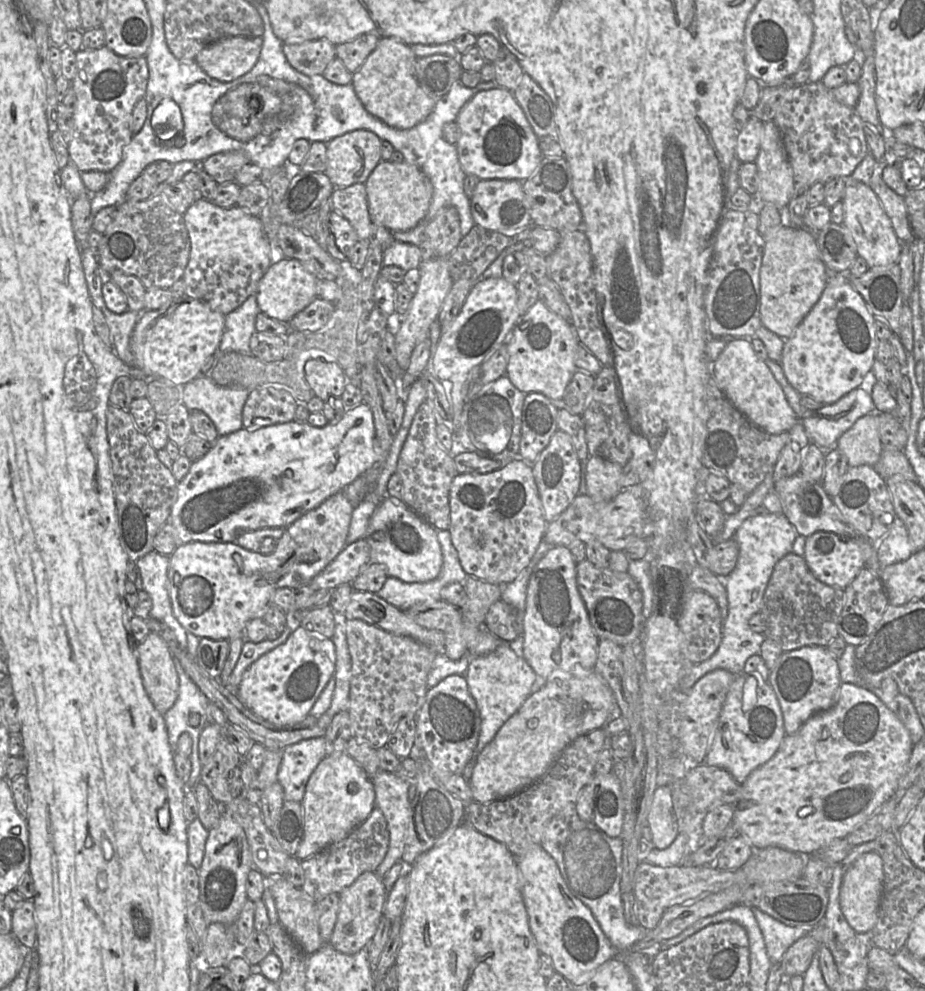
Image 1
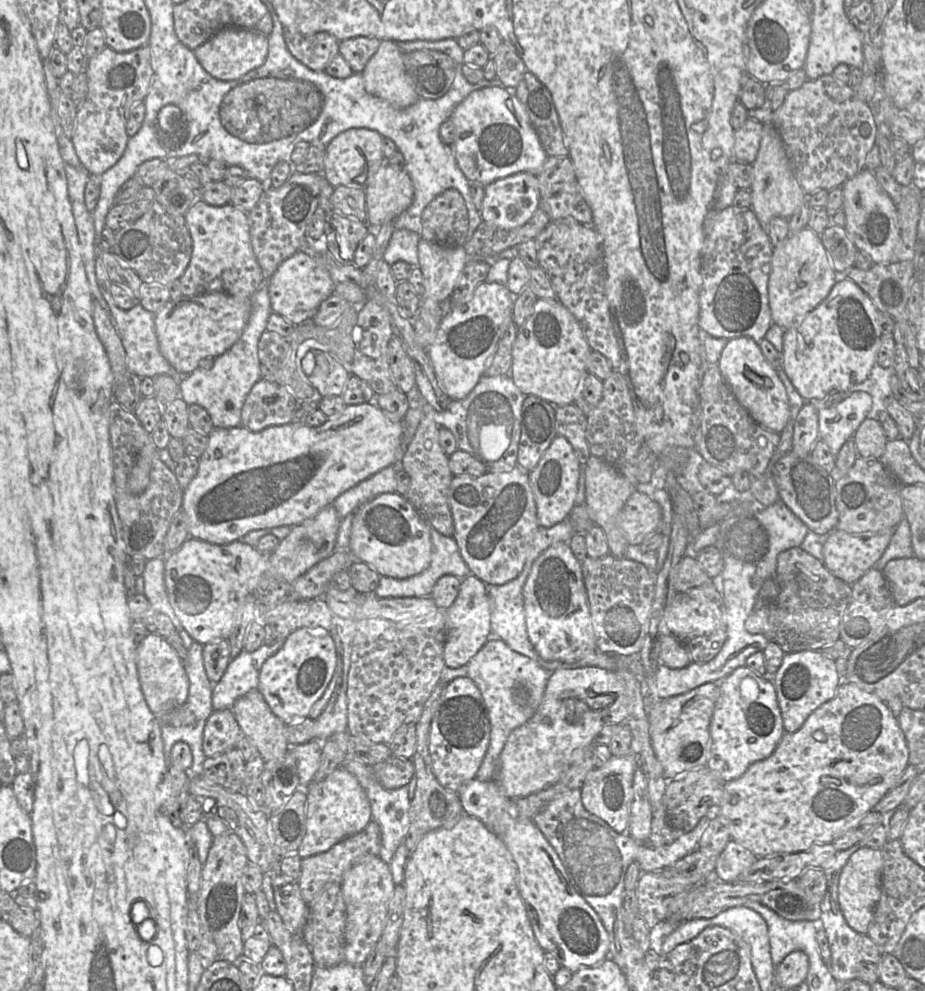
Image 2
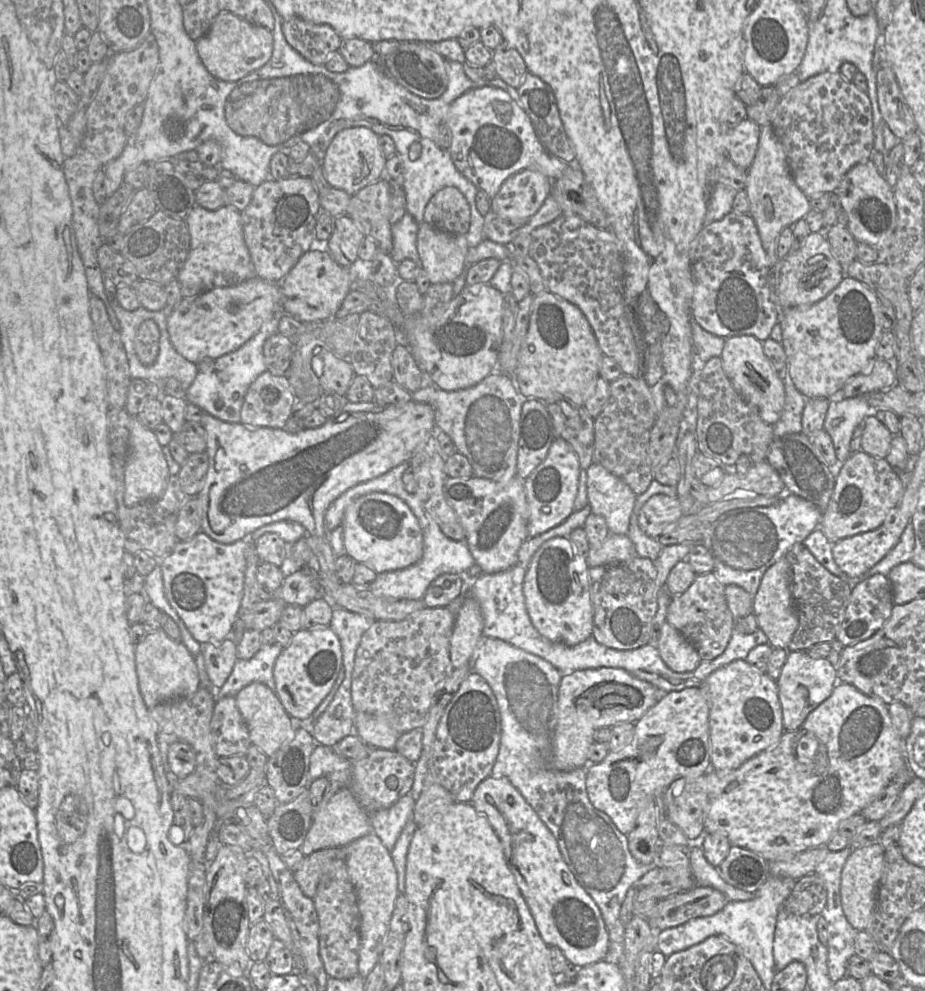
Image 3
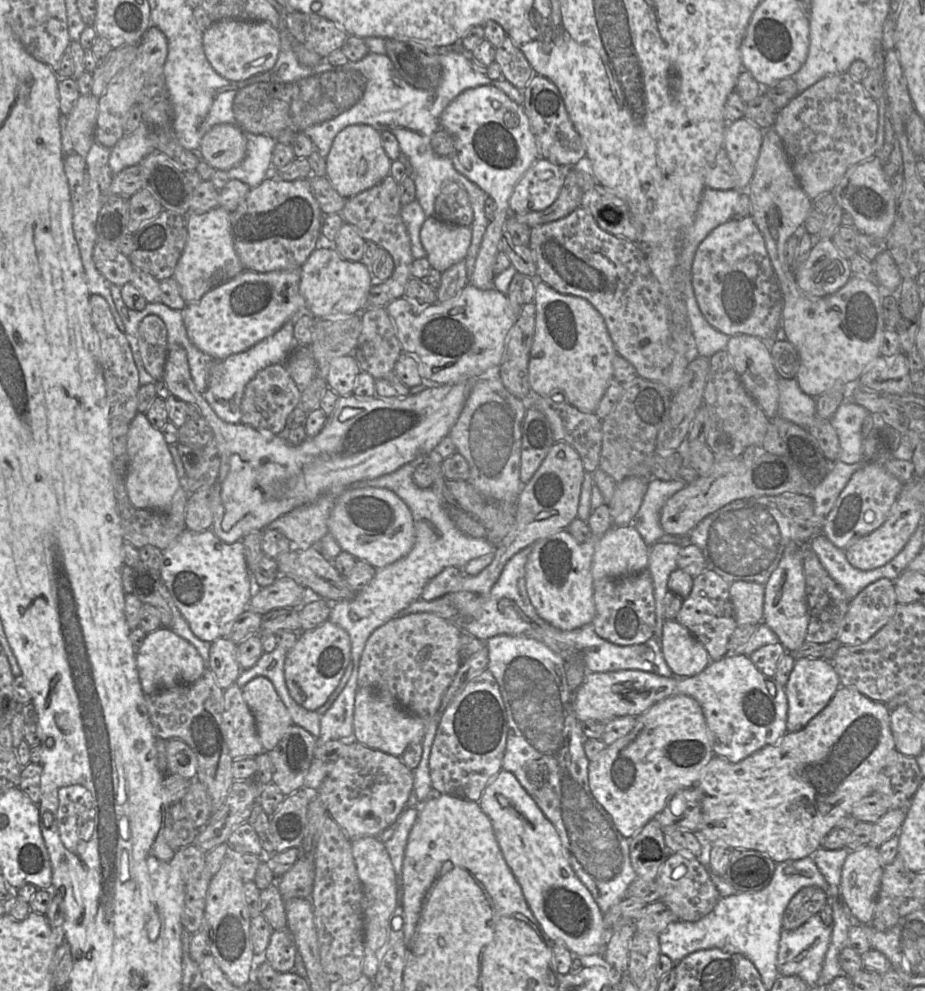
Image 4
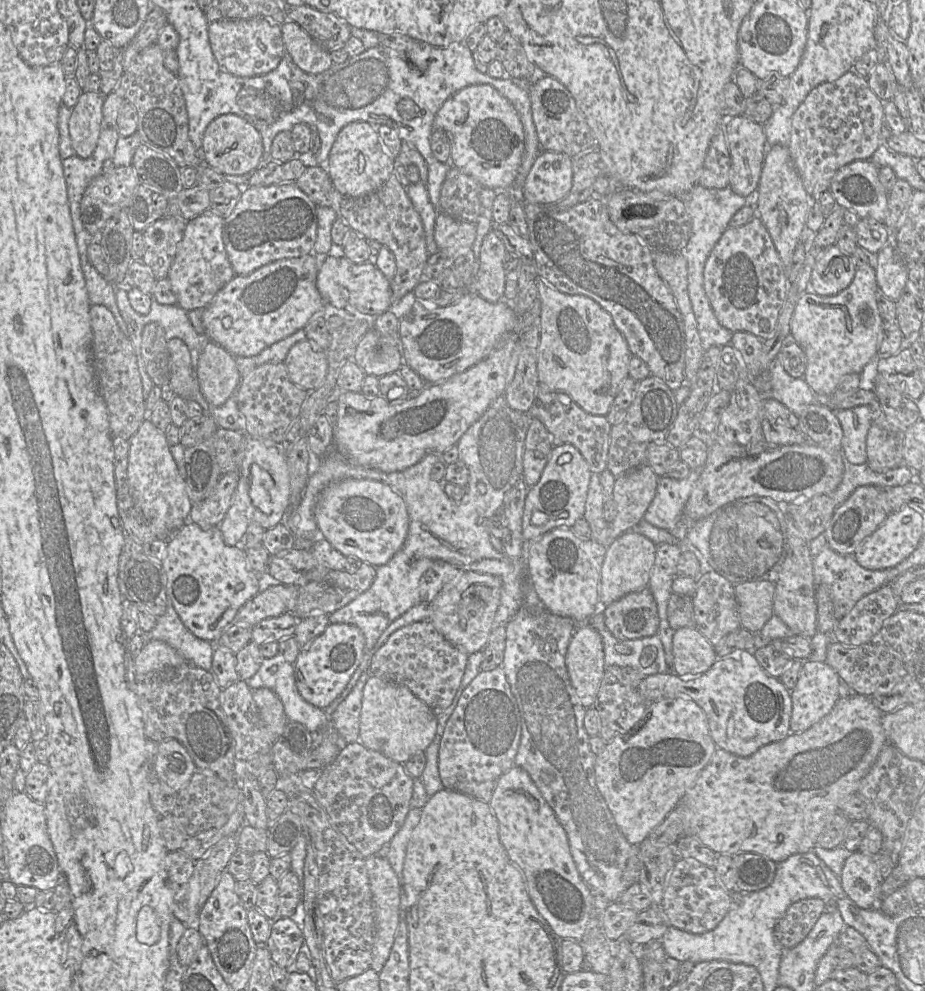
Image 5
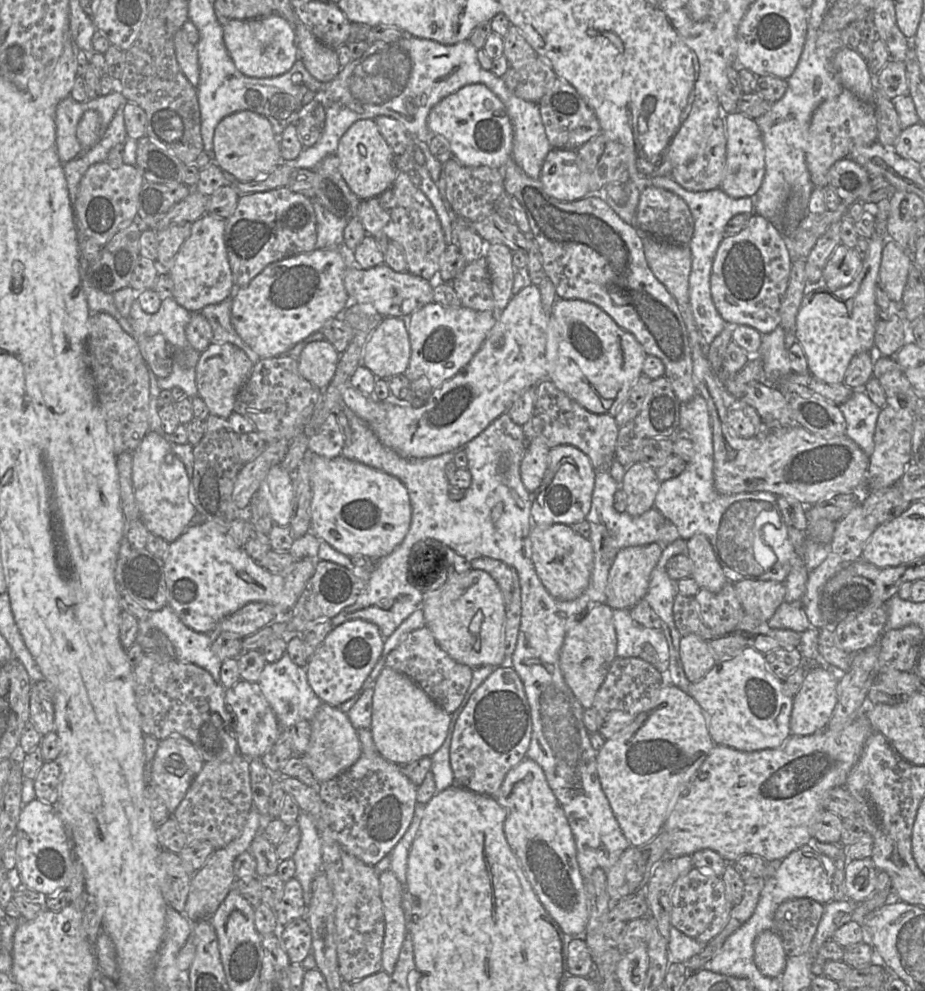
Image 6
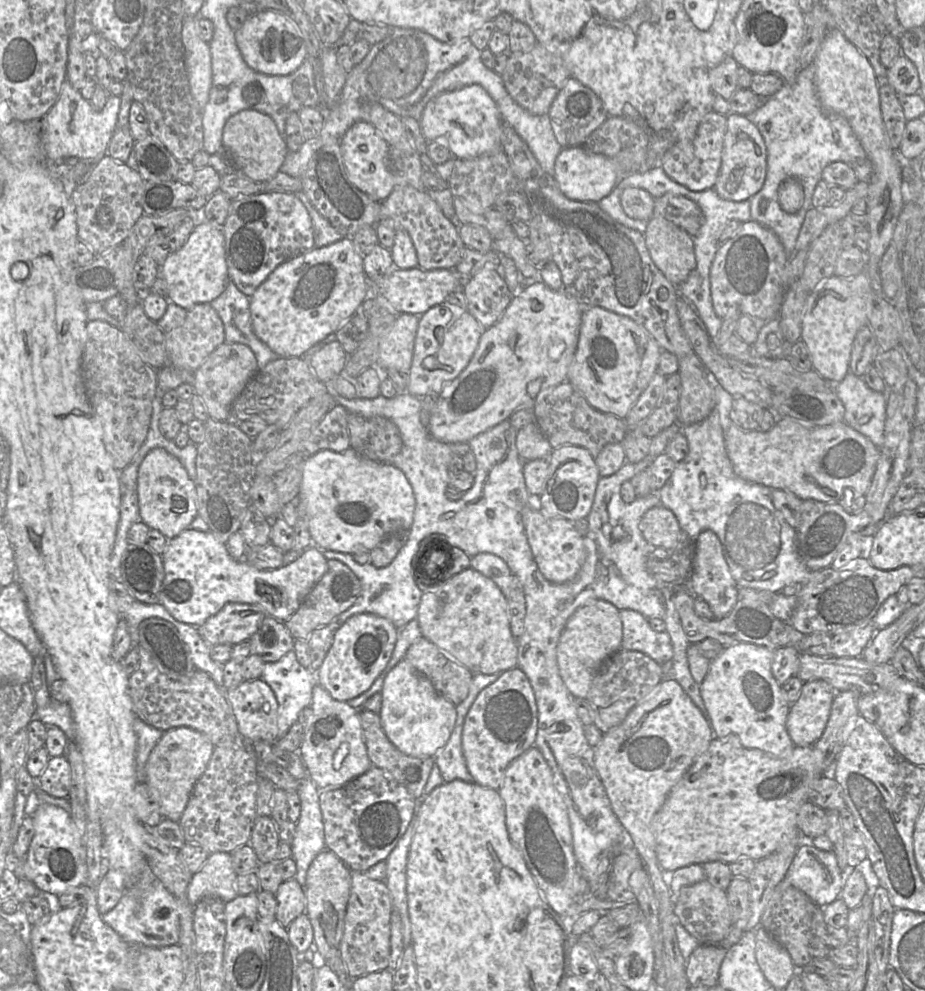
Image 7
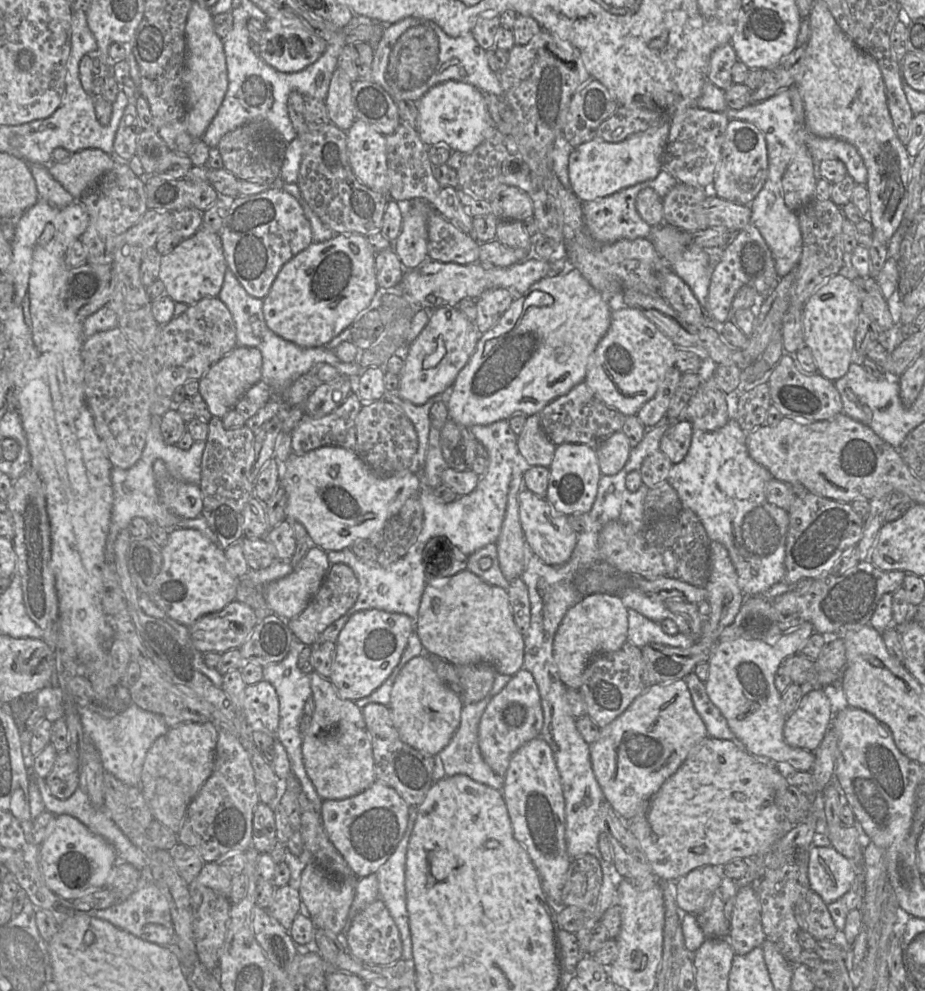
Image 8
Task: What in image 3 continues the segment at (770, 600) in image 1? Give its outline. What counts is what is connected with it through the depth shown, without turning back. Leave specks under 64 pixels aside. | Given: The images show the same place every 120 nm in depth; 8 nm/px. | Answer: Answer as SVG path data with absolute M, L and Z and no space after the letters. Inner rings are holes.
M795 544L785 557L792 567L792 597L798 616L798 627L788 651L806 651L814 644L832 642L837 637L849 603L852 587L821 565L803 544Z

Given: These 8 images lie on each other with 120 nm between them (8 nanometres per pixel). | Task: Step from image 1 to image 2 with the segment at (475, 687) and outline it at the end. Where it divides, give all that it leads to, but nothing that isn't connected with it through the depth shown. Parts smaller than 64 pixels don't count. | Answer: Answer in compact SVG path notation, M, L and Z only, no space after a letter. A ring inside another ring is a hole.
M491 636L467 665L459 668L445 666L441 672L440 684L467 676L481 692L490 722L489 746L476 779L493 781L498 769L498 759L513 730L525 724L538 709L550 677L547 670L531 658L512 650L499 637Z

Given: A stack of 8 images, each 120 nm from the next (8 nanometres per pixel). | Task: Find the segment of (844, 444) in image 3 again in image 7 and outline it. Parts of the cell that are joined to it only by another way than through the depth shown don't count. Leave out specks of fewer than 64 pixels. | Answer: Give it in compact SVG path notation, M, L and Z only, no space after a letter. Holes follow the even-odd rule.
M850 371L841 382L835 384L834 390L845 409L844 421L854 430L871 440L875 446L881 448L884 443L886 395L870 389L862 377L858 377Z

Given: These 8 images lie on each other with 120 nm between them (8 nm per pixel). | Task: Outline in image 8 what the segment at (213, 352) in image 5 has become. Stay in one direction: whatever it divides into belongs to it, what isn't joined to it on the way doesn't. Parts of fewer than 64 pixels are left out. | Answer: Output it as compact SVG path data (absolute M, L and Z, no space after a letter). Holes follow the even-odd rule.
M236 346L214 363L199 379L198 393L208 405L213 417L223 418L241 396L262 379L262 355L258 348Z

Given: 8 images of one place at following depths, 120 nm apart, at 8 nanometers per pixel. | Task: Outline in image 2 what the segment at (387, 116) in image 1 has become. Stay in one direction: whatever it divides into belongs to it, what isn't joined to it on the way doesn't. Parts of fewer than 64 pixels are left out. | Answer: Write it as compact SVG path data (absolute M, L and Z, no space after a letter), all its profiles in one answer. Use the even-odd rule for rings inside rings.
M383 39L361 73L367 93L398 109L411 106L419 98L405 71L403 54L395 41Z

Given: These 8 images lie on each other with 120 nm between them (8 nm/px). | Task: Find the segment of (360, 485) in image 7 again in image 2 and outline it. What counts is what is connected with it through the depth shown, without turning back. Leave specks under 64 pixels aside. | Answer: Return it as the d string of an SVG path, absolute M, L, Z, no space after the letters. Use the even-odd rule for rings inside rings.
M383 493L353 512L349 550L380 576L409 578L425 570L431 560L430 526L398 493Z

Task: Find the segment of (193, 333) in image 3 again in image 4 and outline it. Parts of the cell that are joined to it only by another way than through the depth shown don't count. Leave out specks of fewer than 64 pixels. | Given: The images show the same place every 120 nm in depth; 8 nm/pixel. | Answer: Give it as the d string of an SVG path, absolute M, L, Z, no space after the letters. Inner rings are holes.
M301 267L260 273L243 270L182 310L190 341L215 361L243 352L274 334L292 316L309 313L299 292Z

